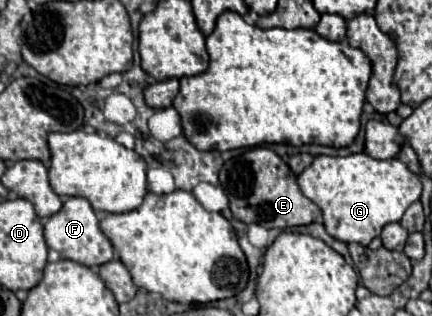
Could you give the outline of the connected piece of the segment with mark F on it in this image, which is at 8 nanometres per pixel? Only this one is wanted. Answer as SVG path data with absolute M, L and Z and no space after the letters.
M69 197L63 203L63 209L49 217L49 221L45 223L45 241L47 247L55 249L63 259L71 259L87 267L103 265L113 259L113 245L99 229L99 219L95 217L89 201L83 197Z

